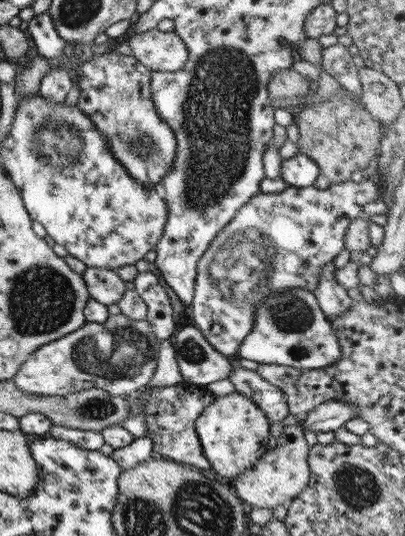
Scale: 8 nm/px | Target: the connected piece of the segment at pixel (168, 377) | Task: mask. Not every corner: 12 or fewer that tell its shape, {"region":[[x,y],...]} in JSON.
{"region":[[169,339],[161,340],[153,376],[134,392],[141,402],[151,388],[183,381]]}

